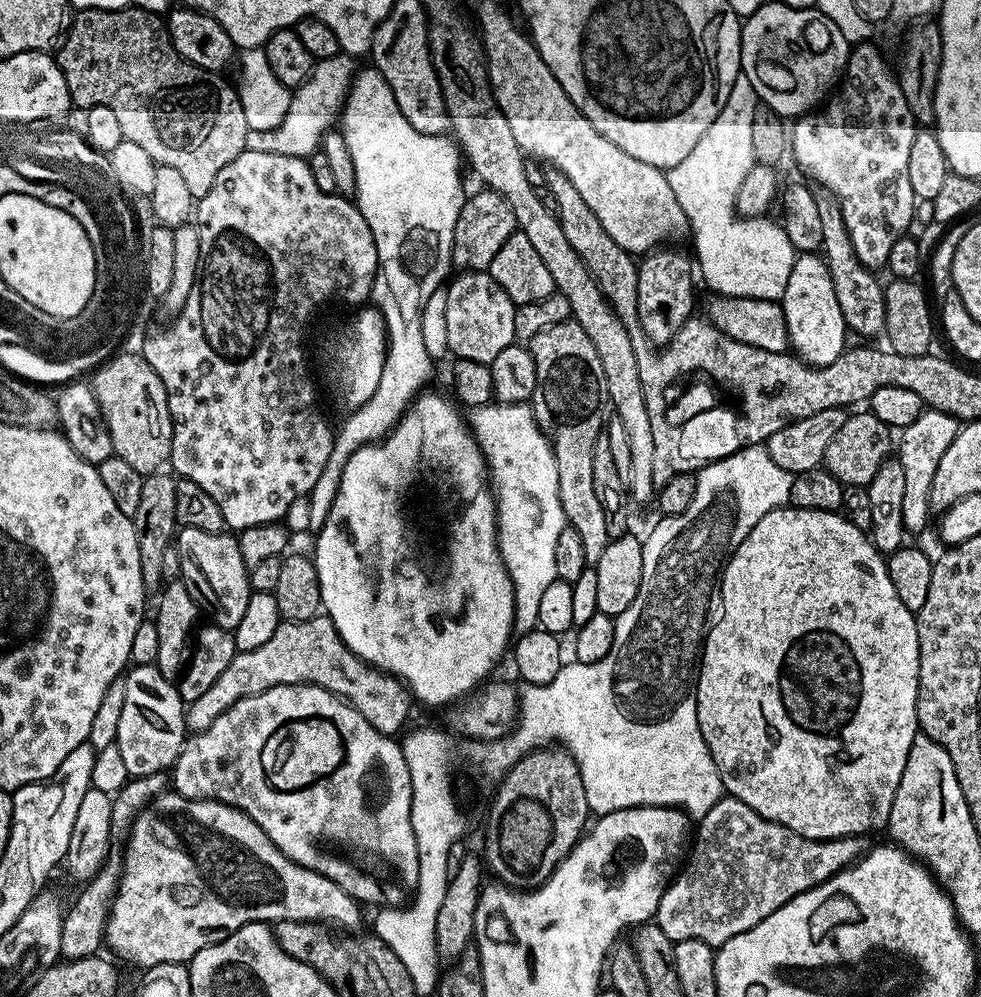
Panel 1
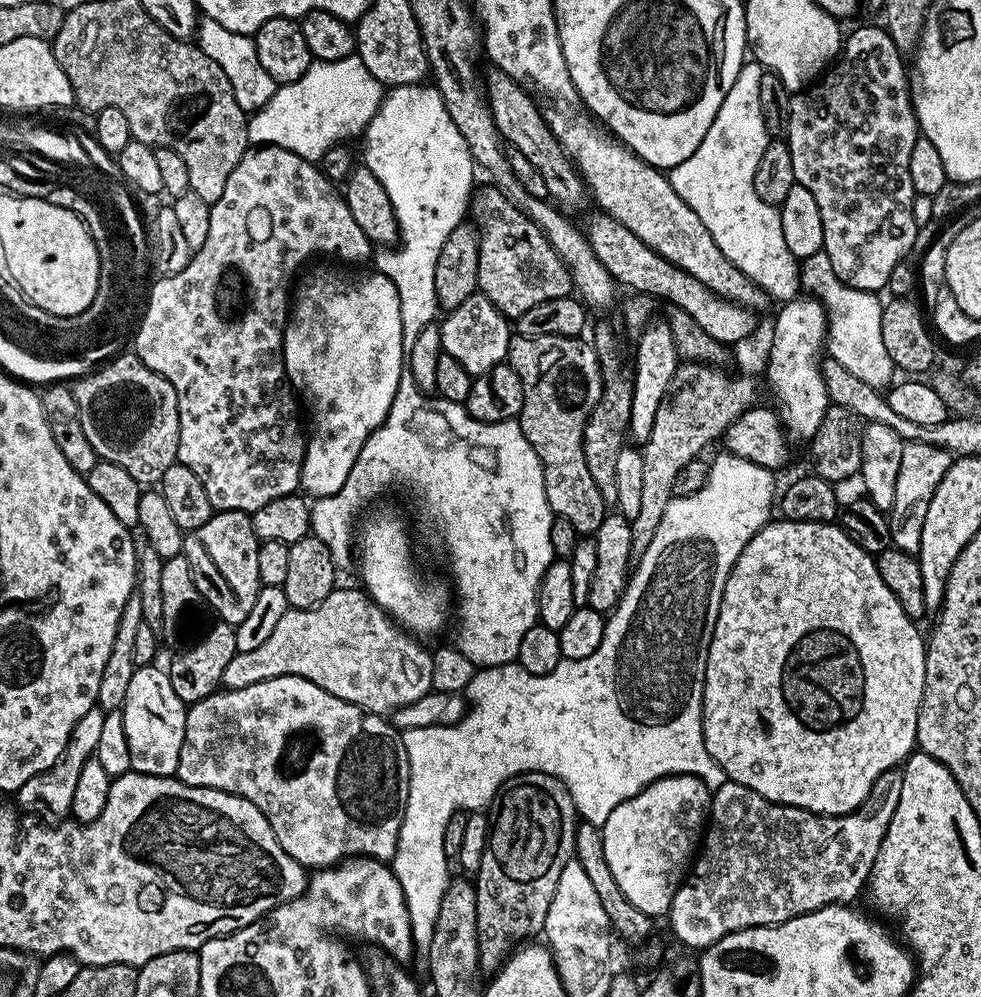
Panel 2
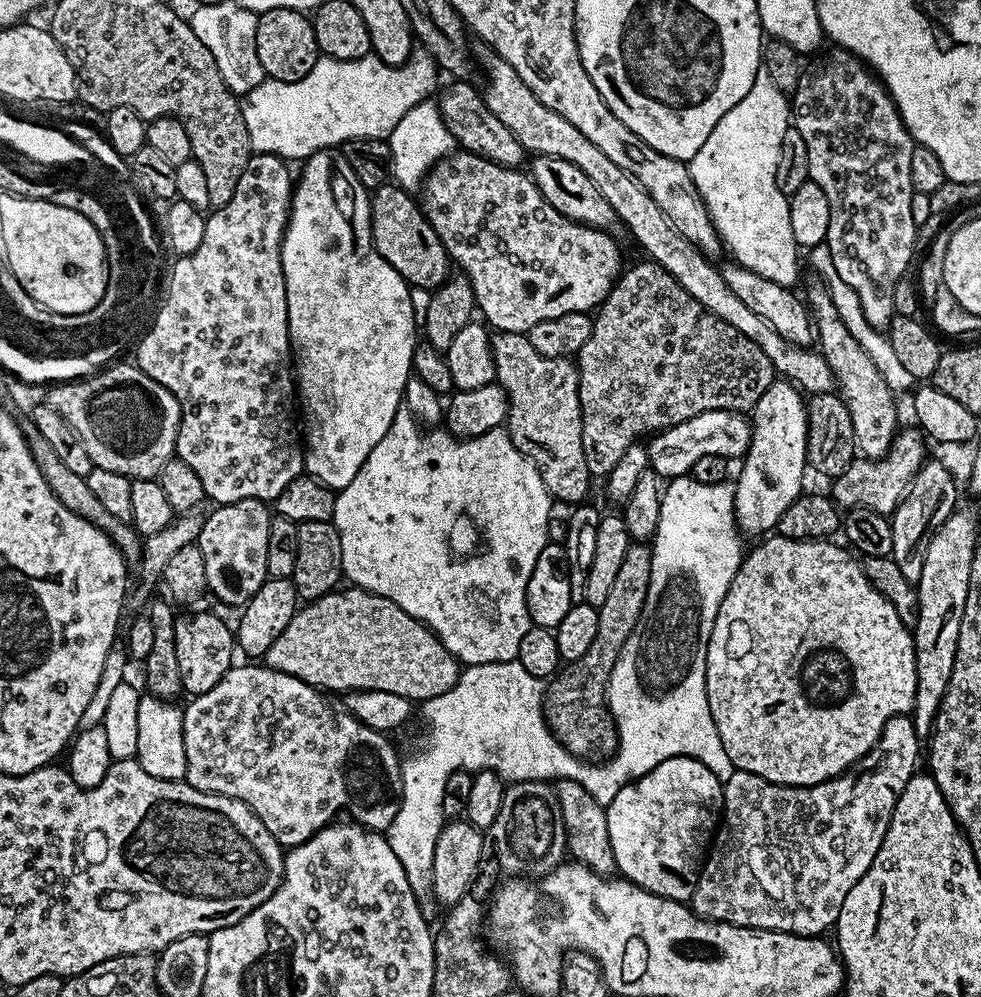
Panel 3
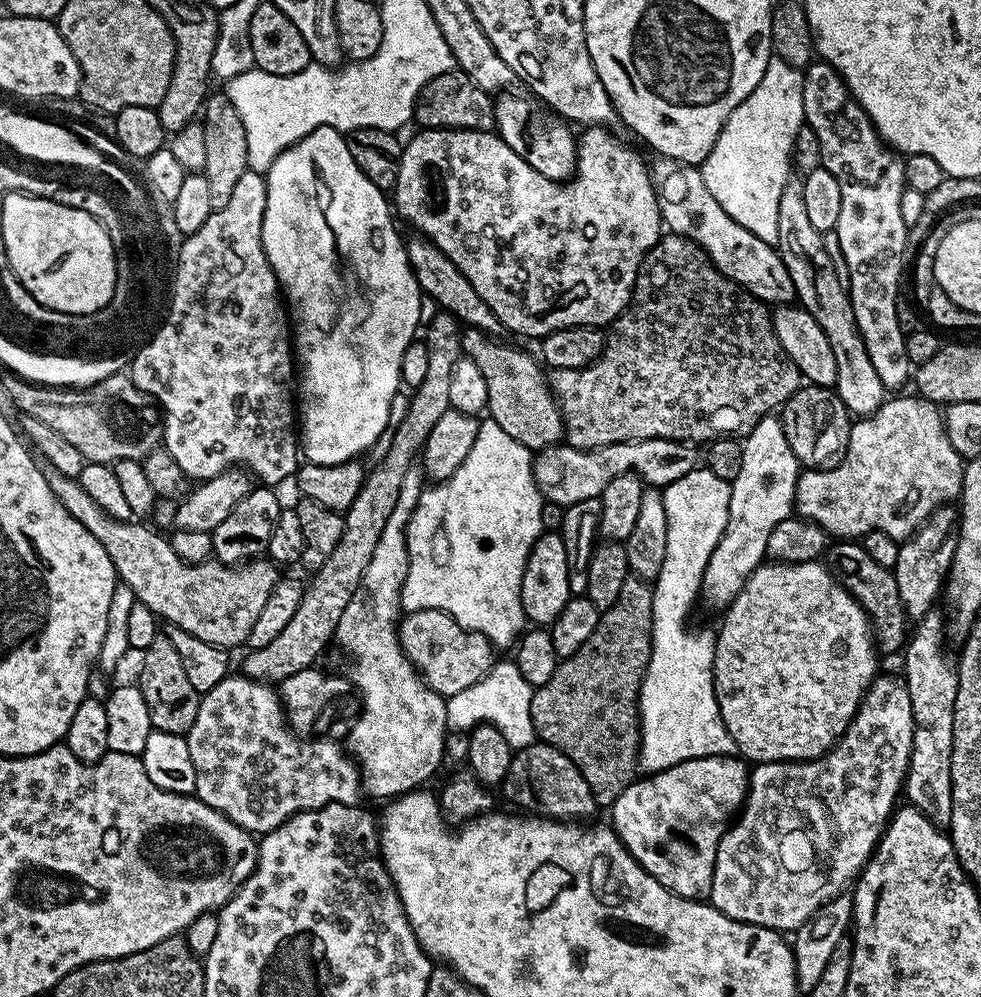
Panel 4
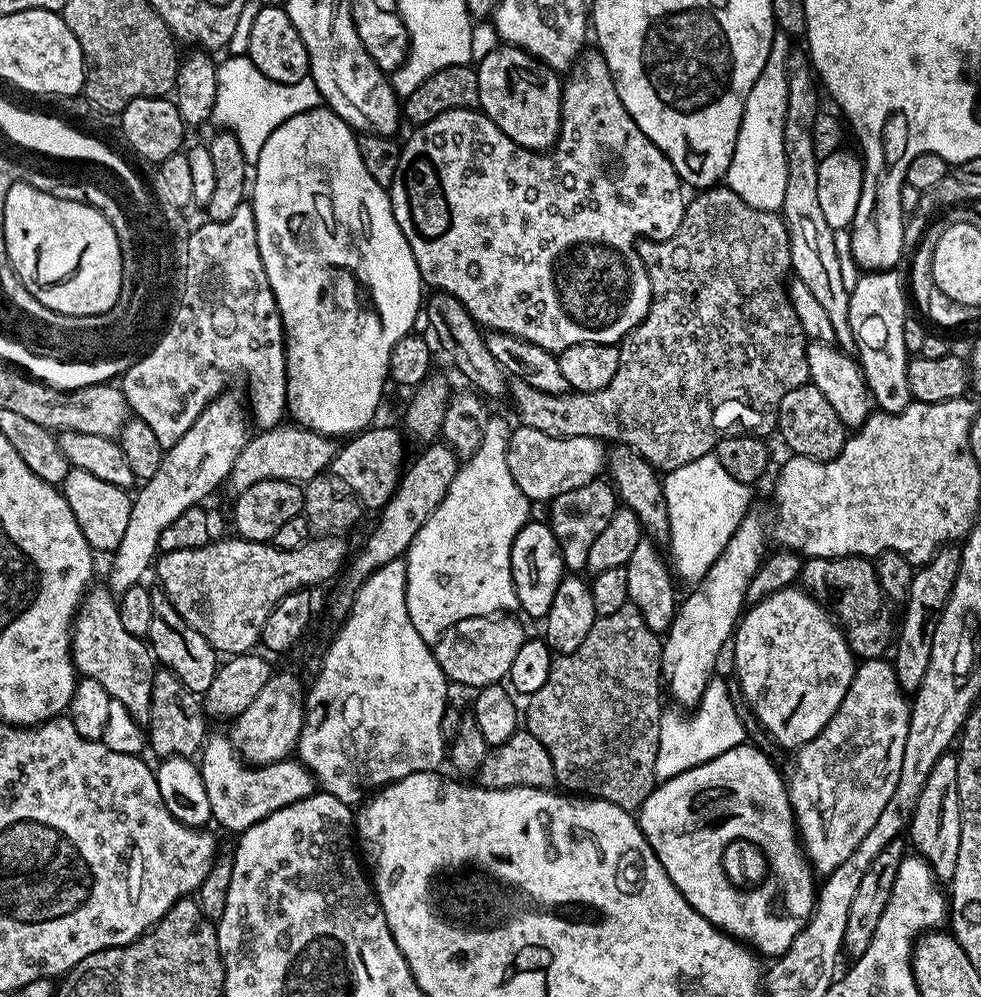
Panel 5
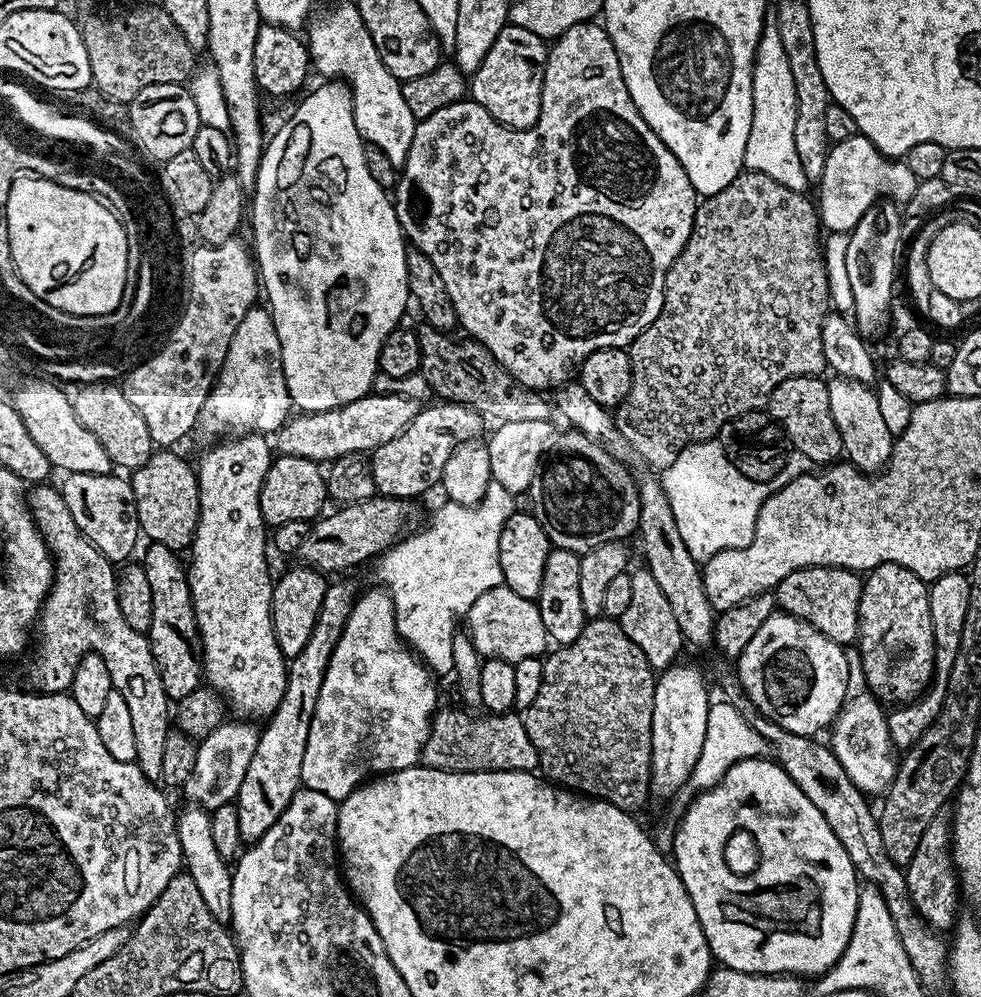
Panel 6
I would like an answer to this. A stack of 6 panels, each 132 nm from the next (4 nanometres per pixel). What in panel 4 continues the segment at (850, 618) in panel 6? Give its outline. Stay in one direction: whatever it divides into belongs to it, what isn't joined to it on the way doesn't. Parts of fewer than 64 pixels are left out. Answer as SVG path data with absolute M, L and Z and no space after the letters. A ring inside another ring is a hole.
M836 542L826 553L826 567L833 578L851 594L862 606L872 625L872 635L876 651L881 657L892 656L907 645L910 635L910 621L902 606L902 597L898 594L898 582L895 571L891 568L878 566L870 554L866 554L863 543Z

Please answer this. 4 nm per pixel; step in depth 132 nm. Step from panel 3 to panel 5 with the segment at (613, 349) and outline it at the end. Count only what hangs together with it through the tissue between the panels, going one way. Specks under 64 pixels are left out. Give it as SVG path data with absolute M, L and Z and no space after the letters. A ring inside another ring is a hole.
M713 186L706 188L695 193L696 196L687 201L684 206L684 217L682 222L678 226L678 230L674 230L674 234L670 234L670 238L665 240L646 240L641 239L638 244L638 251L640 253L640 261L644 264L644 267L648 270L648 277L650 278L650 290L652 291L652 301L650 302L650 310L648 316L638 326L634 326L634 330L630 330L627 336L620 341L618 347L620 349L620 361L618 362L618 374L614 374L614 378L610 378L610 386L606 386L602 390L597 392L574 392L569 391L567 394L559 396L558 394L546 394L542 390L534 390L534 386L530 386L527 382L512 378L507 381L506 388L510 393L512 392L512 400L516 403L516 412L520 415L519 423L525 428L533 428L534 430L542 430L542 434L550 434L551 436L557 436L558 438L582 438L583 436L593 436L595 440L601 442L609 442L613 445L625 444L628 448L633 448L642 458L646 458L652 463L652 467L659 470L661 473L667 474L678 470L678 466L686 466L686 462L694 462L698 458L709 455L715 449L717 442L722 438L721 434L728 434L733 431L732 428L735 424L741 424L741 429L751 430L756 434L765 434L777 427L776 416L780 413L780 407L782 406L782 398L786 398L786 394L790 394L790 390L798 390L798 386L809 383L808 378L808 345L809 341L804 335L802 326L798 322L796 317L796 311L792 305L791 300L788 299L788 293L786 291L786 281L789 279L792 272L792 255L790 254L790 242L788 241L788 228L784 225L783 215L779 211L767 212L766 210L758 210L754 206L750 206L746 202L742 202L742 198L738 198L738 194L734 194L727 186Z

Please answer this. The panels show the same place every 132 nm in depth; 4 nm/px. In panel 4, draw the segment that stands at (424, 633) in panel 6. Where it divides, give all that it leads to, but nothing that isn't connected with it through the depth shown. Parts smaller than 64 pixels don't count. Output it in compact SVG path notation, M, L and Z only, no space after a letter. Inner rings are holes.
M490 418L480 420L478 438L474 438L474 446L470 449L470 454L466 454L466 462L462 462L462 466L458 466L458 470L454 470L454 474L449 480L433 483L421 491L416 509L408 523L408 573L400 591L400 606L405 613L421 612L422 610L445 612L450 614L450 618L454 618L458 627L482 634L497 649L508 647L511 649L519 641L526 628L526 617L522 610L522 598L520 597L522 574L526 570L526 562L534 542L544 532L540 517L545 499L541 496L532 473L533 459L533 449L522 446L522 442L514 442L514 438L510 438L510 434L506 434L506 430L502 430L502 426L498 426L498 422L494 422Z

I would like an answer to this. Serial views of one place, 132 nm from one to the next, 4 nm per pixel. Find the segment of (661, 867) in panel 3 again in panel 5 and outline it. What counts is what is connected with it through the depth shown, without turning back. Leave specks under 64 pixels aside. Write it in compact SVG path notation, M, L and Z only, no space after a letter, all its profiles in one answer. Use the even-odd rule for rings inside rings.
M751 742L734 746L734 750L726 750L726 754L718 754L718 758L710 758L710 762L702 762L674 778L659 781L638 809L638 823L670 882L674 882L686 902L721 932L751 946L761 957L781 956L812 919L818 884L812 881L814 869L798 835L789 787L771 758ZM734 840L755 844L764 854L766 875L755 891L732 884L726 874L724 851Z

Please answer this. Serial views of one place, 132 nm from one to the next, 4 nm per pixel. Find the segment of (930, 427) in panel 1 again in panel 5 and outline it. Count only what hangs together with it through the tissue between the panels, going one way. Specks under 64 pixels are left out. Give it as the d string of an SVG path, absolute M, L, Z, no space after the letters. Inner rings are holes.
M945 546L936 551L934 558L930 558L930 562L919 565L919 567L913 571L908 598L903 601L902 604L904 617L902 617L901 620L899 617L898 631L894 636L894 653L896 652L896 657L891 657L890 660L892 669L896 672L896 677L898 678L898 686L906 694L915 694L922 686L922 678L926 675L926 665L930 662L930 642L934 638L934 626L936 625L937 618L940 616L940 612L946 606L948 595L952 593L954 578L958 578L959 565L959 547Z

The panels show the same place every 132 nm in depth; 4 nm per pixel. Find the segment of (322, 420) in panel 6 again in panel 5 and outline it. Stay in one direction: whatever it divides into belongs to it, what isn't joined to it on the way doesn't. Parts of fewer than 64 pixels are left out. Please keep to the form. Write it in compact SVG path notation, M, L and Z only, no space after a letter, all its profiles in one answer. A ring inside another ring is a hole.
M281 422L275 428L257 431L246 442L242 454L238 454L238 462L234 462L232 467L230 485L232 484L233 493L239 494L254 486L254 482L267 480L289 480L303 486L331 465L337 447L335 439L319 436L308 428L301 428L295 422Z

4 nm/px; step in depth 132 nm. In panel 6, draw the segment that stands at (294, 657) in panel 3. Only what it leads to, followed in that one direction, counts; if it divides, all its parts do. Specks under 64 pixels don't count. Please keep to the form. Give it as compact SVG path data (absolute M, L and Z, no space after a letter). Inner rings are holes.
M505 584L486 590L486 594L470 606L466 620L466 631L481 658L505 660L515 665L522 662L522 658L543 657L550 644L546 626L542 626L539 603L522 598L522 594L514 594Z

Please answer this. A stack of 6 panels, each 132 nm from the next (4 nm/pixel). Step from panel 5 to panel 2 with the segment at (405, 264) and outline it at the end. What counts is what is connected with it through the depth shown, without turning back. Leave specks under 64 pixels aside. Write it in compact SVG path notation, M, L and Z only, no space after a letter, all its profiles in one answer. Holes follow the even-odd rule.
M378 270L371 271L364 272L361 276L347 276L346 273L340 272L337 274L336 280L302 281L303 279L301 279L294 292L294 303L288 314L288 324L284 327L284 369L289 382L292 383L292 391L302 401L303 407L304 404L308 407L308 412L312 415L312 428L310 424L310 435L306 440L304 465L300 475L300 488L312 498L338 494L338 490L342 490L342 482L346 482L346 478L350 478L350 470L354 470L354 462L358 462L358 454L362 450L366 438L370 438L370 434L374 430L378 430L378 426L382 426L382 422L388 416L390 406L394 402L394 394L400 385L400 378L406 372L406 345L402 330L402 310L398 290L394 286L394 282L390 282L390 278L386 278Z

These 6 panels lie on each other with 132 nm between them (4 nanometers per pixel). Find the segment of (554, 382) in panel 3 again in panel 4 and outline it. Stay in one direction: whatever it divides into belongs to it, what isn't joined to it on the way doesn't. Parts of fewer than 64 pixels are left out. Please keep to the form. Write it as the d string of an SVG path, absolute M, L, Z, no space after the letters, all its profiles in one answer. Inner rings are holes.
M469 327L463 329L460 338L461 353L474 361L478 370L482 370L482 378L486 378L487 415L498 422L514 442L522 442L522 446L533 450L555 448L564 440L564 419L560 417L560 408L548 387L545 369L535 355L519 352L514 345L504 342Z

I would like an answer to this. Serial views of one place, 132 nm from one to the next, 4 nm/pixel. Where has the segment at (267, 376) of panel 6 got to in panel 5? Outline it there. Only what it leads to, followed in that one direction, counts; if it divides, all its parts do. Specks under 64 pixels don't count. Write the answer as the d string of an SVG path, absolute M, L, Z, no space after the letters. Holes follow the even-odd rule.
M221 394L217 396L215 400L210 401L204 407L202 414L198 414L194 426L190 426L190 430L186 430L186 434L182 434L182 438L178 438L178 442L174 442L174 446L167 448L162 458L162 466L158 466L154 478L143 481L139 485L140 493L135 493L132 496L130 522L126 526L126 534L122 534L122 542L118 542L115 552L111 553L110 556L112 569L108 572L106 584L107 587L112 589L113 593L125 592L130 590L130 586L141 583L147 572L149 575L150 569L160 552L162 530L166 530L166 526L170 526L181 514L186 514L186 510L203 505L205 503L203 500L223 480L225 483L231 477L234 462L238 462L238 454L242 454L242 448L246 446L246 442L250 438L250 431L248 432L250 416L245 405L244 408L240 405L238 397L228 395Z

